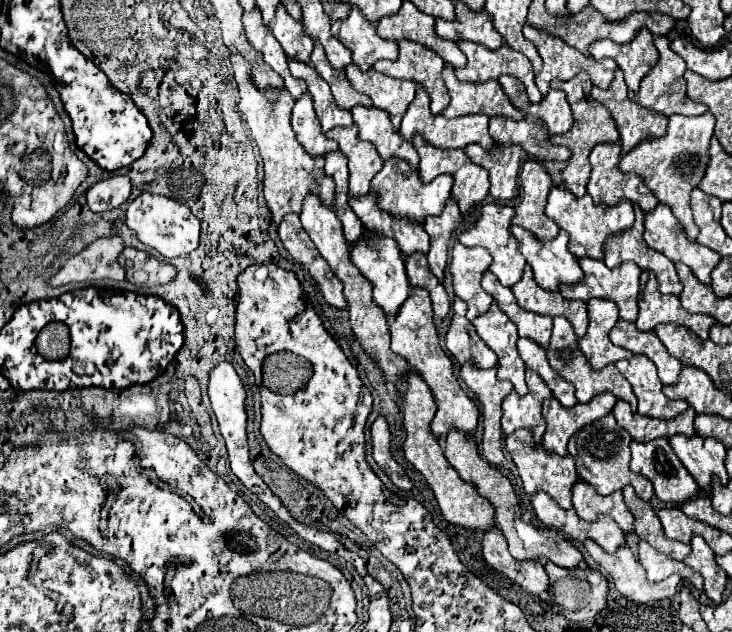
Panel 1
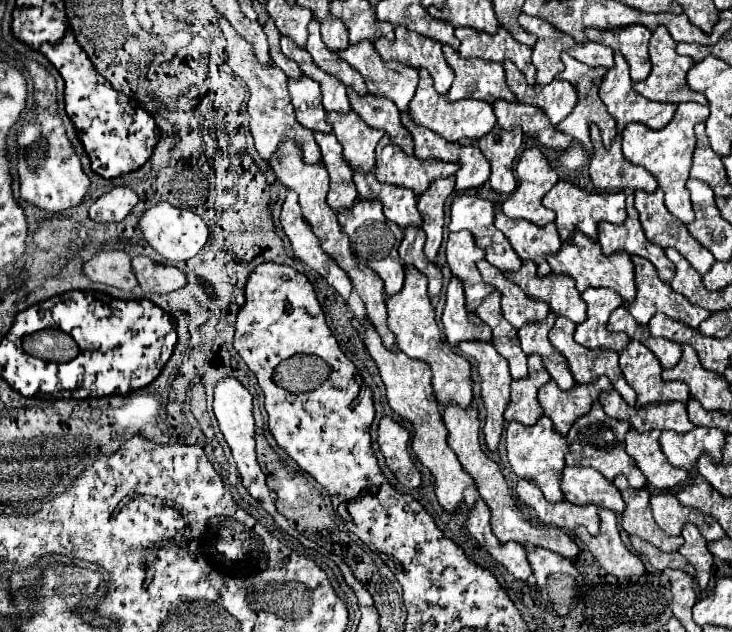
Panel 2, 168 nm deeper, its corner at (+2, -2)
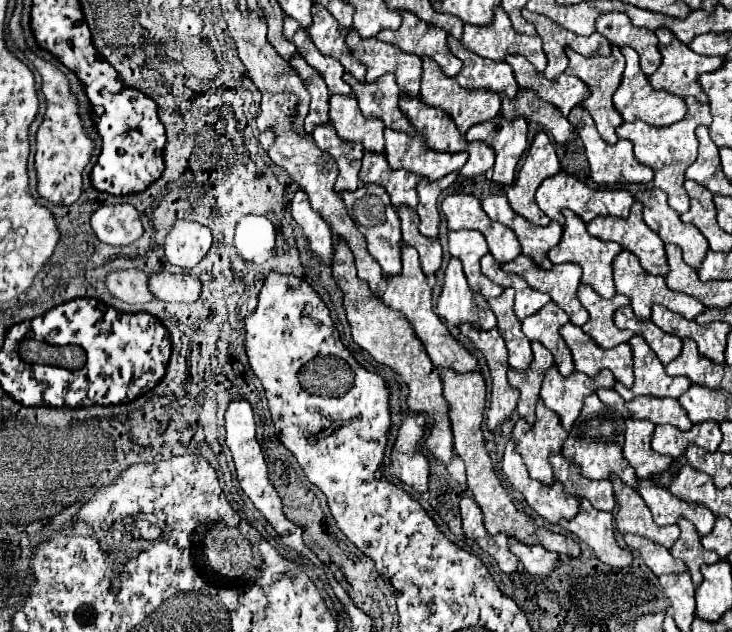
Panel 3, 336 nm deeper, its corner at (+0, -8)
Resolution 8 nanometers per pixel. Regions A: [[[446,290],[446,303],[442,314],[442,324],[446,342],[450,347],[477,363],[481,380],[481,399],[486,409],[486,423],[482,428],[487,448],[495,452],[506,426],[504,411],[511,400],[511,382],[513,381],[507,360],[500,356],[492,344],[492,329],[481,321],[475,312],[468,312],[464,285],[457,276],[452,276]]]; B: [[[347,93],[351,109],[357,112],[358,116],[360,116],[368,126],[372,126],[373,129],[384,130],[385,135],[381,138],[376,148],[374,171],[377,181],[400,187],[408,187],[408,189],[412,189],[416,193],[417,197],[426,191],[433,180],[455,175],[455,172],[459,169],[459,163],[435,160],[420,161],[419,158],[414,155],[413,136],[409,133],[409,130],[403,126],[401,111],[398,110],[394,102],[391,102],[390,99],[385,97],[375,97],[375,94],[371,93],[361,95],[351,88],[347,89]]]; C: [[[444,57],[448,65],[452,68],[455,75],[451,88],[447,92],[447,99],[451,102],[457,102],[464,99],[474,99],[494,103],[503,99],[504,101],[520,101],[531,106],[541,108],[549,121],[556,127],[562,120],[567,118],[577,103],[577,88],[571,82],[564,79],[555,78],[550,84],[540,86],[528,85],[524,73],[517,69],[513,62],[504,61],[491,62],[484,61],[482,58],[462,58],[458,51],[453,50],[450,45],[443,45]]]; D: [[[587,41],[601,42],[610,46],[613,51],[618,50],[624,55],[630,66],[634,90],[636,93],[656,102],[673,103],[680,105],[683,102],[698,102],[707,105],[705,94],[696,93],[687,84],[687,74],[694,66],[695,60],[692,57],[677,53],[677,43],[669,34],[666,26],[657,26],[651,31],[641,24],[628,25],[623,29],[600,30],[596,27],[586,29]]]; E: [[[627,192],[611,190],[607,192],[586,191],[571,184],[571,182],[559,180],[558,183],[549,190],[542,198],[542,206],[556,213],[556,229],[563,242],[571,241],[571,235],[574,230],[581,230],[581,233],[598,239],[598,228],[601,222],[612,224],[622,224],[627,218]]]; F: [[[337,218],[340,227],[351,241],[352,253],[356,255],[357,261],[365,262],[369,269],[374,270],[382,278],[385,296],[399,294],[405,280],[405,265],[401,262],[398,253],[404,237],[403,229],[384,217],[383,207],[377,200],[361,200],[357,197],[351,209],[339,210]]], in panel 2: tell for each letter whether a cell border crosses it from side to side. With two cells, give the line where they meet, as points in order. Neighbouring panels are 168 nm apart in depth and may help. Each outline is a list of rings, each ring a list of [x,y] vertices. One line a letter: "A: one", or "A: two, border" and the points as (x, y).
A: two, border (490, 341), (462, 340), (456, 347)
B: two, border (385, 135), (403, 151), (413, 154)
C: two, border (503, 63), (505, 81), (516, 99)
D: two, border (652, 31), (648, 43), (650, 70), (646, 77), (635, 83)
E: one
F: one

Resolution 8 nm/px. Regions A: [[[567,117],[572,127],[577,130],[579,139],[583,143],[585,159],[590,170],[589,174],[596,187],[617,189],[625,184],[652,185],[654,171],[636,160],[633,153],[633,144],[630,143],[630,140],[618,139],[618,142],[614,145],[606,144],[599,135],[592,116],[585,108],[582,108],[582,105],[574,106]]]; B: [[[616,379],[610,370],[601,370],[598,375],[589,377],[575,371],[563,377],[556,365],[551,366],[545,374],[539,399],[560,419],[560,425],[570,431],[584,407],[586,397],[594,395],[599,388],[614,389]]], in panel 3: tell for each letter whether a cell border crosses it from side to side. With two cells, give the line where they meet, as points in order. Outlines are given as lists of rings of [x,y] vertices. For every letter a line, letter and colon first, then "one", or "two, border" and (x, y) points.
A: one
B: one

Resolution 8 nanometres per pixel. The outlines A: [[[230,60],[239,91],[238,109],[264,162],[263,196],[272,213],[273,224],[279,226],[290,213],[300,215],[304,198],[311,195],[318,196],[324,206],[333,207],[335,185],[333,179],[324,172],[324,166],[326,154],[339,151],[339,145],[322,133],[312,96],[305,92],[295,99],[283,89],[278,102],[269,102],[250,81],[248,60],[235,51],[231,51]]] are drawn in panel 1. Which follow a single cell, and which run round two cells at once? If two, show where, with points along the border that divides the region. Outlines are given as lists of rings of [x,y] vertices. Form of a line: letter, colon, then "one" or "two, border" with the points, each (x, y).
A: two, border (295, 99), (290, 112), (290, 125), (295, 138), (311, 155), (324, 157)

